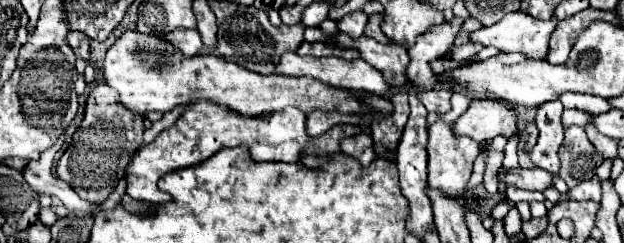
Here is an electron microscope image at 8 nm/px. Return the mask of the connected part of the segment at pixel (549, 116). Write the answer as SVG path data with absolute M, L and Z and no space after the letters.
M560 101L544 103L538 107L536 125L538 125L540 137L538 137L538 143L534 145L534 149L528 153L536 167L551 173L559 173L560 170L558 147L564 139L564 127L560 121L562 109L564 107Z

